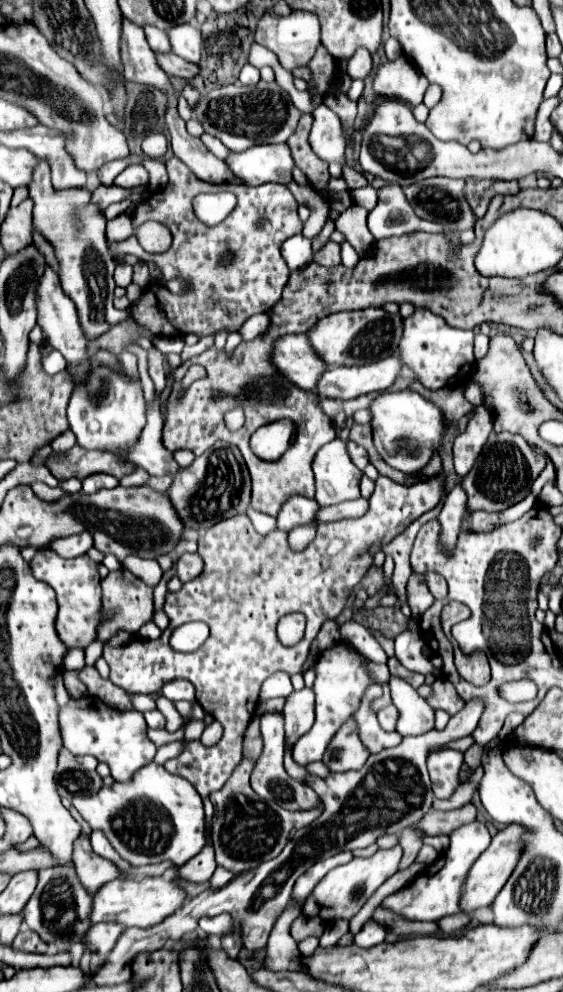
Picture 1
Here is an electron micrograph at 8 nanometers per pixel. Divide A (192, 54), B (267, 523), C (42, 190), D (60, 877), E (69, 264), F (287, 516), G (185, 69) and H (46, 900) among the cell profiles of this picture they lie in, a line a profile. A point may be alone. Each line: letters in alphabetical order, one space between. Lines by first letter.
A
B
C E
D H
F
G

